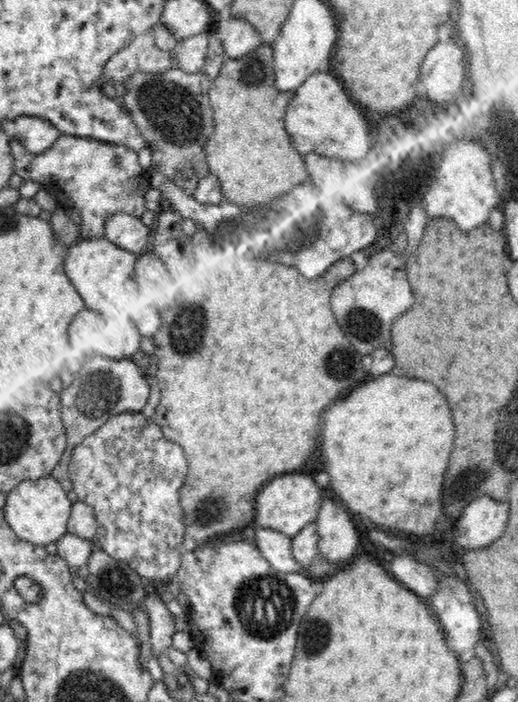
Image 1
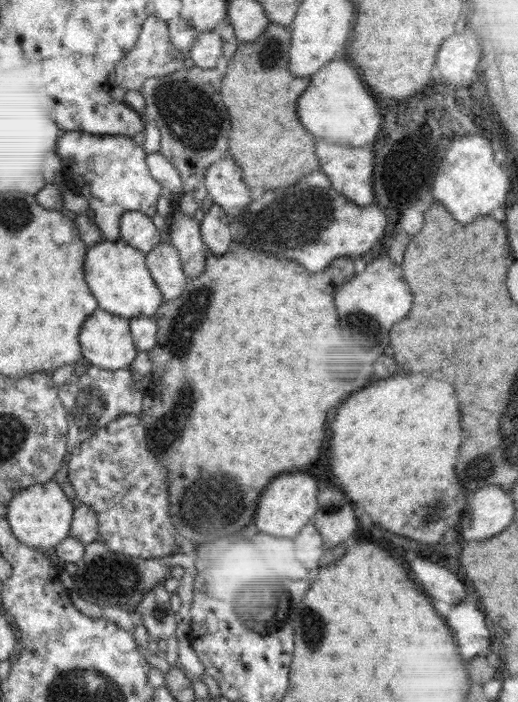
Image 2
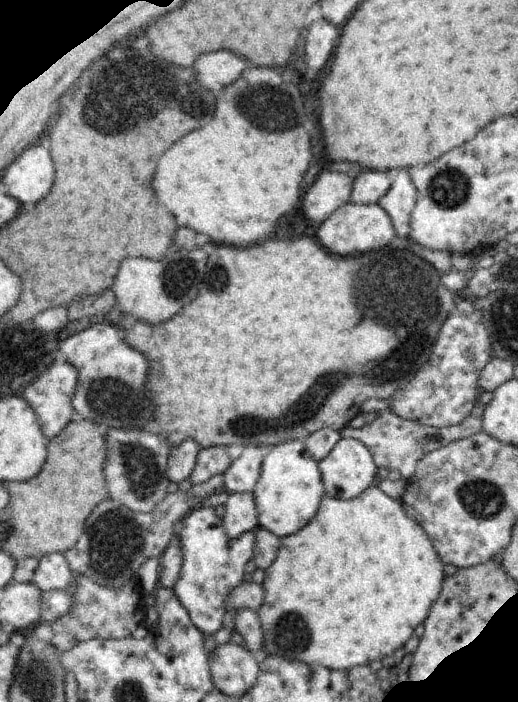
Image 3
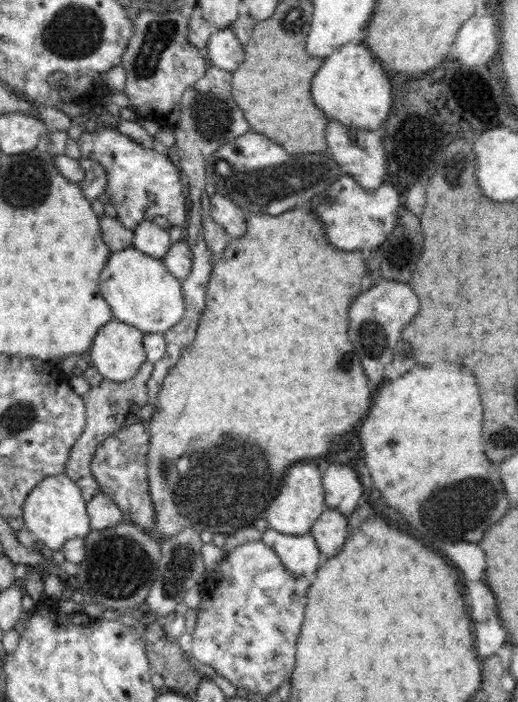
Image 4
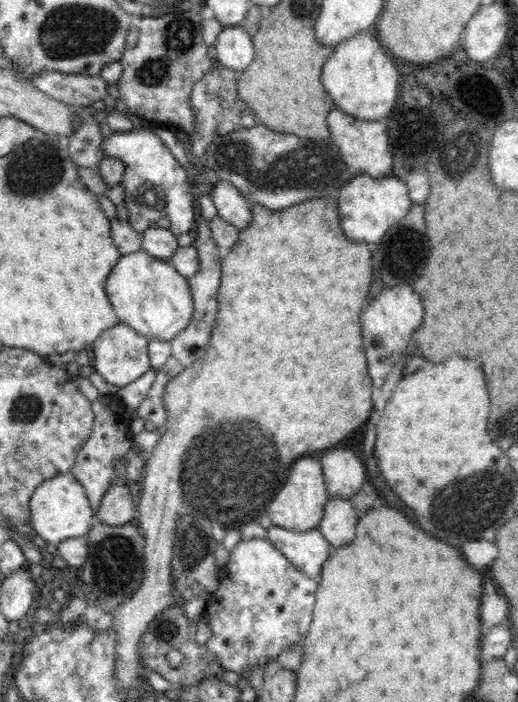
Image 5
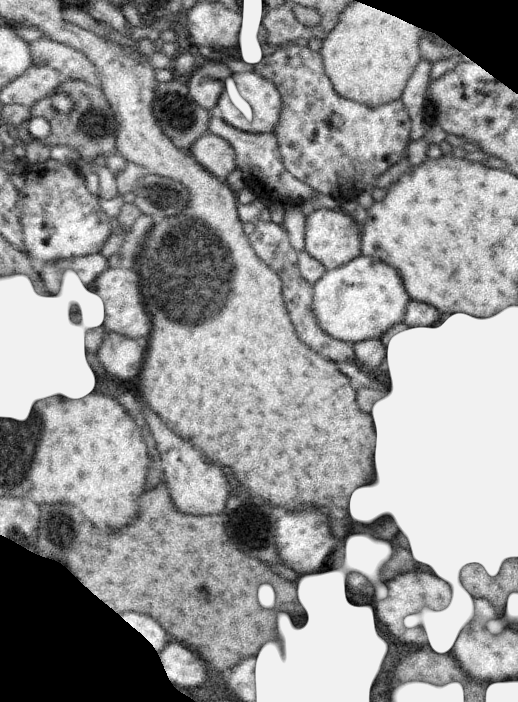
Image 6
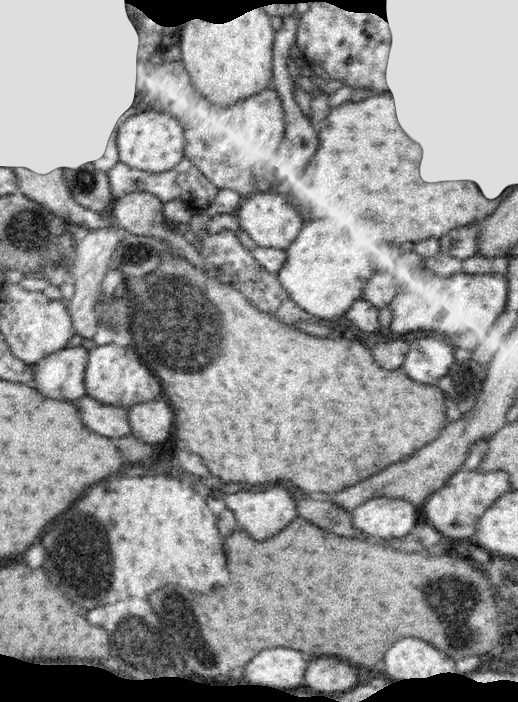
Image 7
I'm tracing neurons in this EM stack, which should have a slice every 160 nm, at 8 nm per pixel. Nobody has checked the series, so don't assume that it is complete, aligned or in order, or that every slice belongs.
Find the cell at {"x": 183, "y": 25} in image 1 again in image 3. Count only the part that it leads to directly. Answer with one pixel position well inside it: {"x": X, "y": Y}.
{"x": 20, "y": 606}

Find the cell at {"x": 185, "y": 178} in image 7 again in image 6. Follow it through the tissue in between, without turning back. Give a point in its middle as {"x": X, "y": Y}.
{"x": 257, "y": 155}

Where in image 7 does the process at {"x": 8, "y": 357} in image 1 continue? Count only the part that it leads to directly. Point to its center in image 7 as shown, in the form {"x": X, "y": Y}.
{"x": 402, "y": 166}

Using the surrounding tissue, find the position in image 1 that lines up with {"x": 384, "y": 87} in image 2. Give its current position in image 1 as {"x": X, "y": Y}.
{"x": 379, "y": 91}

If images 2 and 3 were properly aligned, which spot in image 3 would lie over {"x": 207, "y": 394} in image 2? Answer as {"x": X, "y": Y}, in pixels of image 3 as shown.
{"x": 325, "y": 365}

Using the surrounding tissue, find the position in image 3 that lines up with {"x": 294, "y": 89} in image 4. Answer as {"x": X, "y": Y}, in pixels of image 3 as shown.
{"x": 33, "y": 488}

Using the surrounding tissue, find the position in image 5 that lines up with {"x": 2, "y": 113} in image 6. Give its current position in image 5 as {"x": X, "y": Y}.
{"x": 220, "y": 699}

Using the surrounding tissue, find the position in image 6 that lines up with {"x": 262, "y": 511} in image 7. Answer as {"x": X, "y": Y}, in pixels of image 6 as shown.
{"x": 189, "y": 492}

